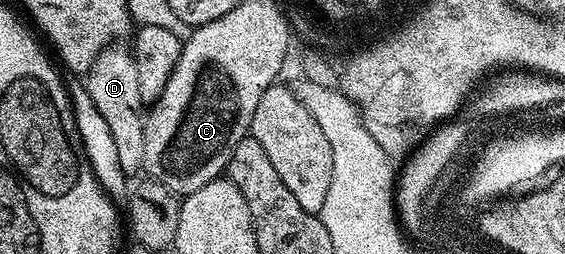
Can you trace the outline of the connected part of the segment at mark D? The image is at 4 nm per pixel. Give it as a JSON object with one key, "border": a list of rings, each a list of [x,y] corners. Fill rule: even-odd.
{"border":[[[107,45],[93,60],[93,66],[86,73],[85,86],[98,108],[98,112],[107,123],[117,147],[120,166],[124,173],[140,172],[144,158],[144,105],[140,98],[140,86],[137,81],[136,64],[133,53],[120,45]]]}

